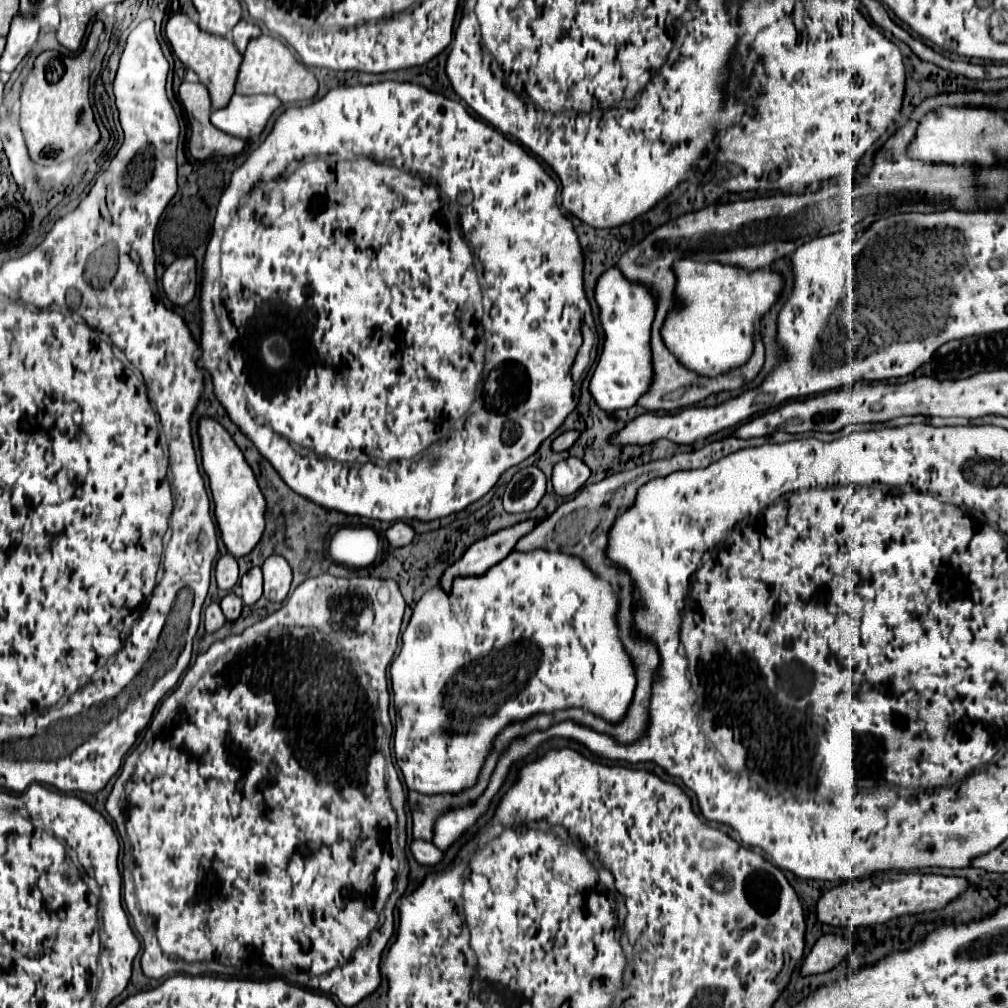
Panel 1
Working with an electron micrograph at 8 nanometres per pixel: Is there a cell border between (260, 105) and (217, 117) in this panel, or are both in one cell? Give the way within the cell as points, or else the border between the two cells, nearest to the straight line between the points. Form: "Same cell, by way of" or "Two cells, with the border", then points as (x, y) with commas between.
Same cell, by way of (230, 124)

